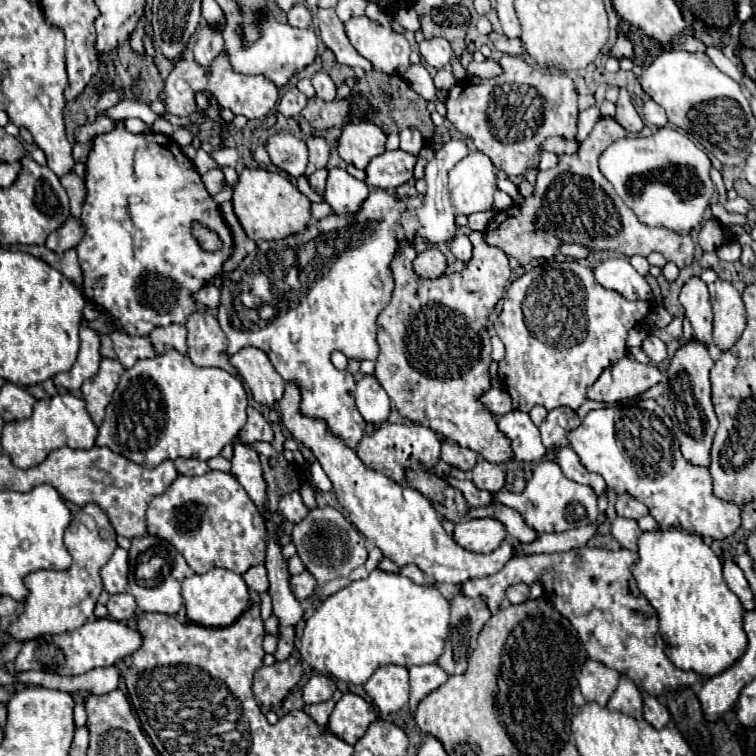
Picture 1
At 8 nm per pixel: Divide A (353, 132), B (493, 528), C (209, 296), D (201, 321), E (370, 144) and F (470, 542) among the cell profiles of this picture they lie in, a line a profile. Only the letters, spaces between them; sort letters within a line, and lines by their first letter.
A E
B F
C
D

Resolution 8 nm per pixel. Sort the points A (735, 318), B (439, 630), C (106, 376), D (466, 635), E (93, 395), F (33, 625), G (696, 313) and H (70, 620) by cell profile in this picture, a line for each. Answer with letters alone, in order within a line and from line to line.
A
B
C E
D
F H
G

